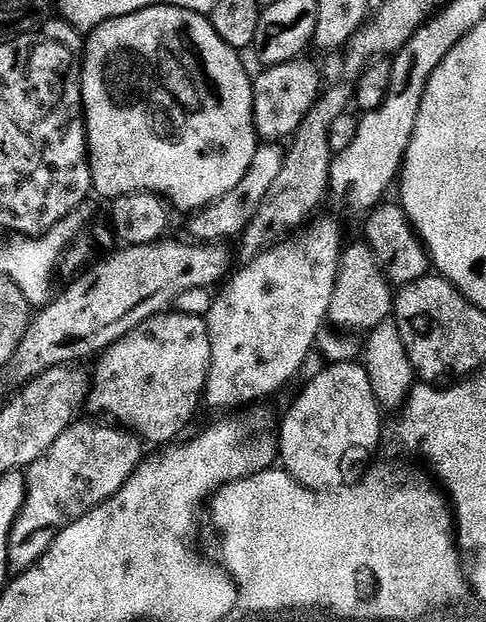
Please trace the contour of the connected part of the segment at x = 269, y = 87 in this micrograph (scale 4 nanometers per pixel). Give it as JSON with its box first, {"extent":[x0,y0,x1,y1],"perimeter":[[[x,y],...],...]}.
{"extent":[253,59,323,143],"perimeter":[[[305,59],[288,61],[282,65],[271,65],[260,70],[261,74],[253,77],[253,126],[257,128],[257,136],[265,143],[281,143],[292,138],[303,123],[318,97],[323,92],[321,77],[313,65],[308,65]]]}

